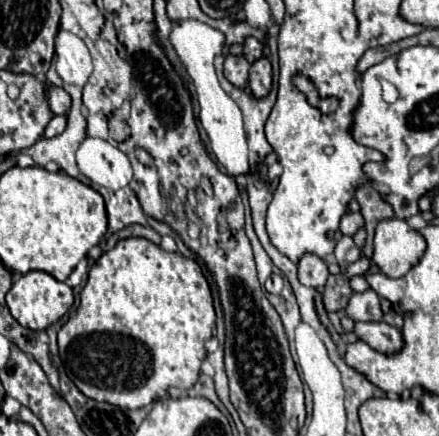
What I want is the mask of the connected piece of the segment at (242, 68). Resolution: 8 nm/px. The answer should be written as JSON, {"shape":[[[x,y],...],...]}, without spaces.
{"shape":[[[229,54],[225,60],[225,78],[237,88],[245,88],[247,80],[249,80],[249,68],[251,68],[251,64],[243,56]]]}

